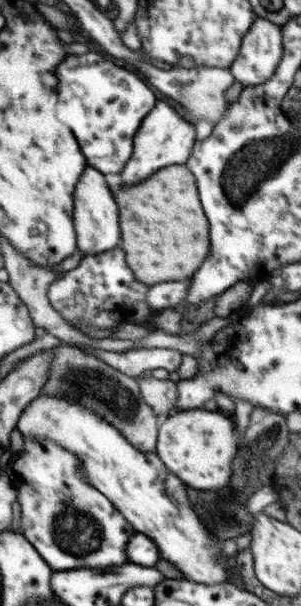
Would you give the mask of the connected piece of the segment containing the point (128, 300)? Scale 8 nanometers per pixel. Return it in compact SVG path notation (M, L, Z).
M117 247L95 256L83 256L77 268L54 279L49 286L48 300L50 307L73 327L83 321L101 329L110 328L117 323L142 325L148 314L156 316L160 312L149 310L147 306L146 295L149 288L131 275L131 269L125 263L125 253L121 251L121 247Z

